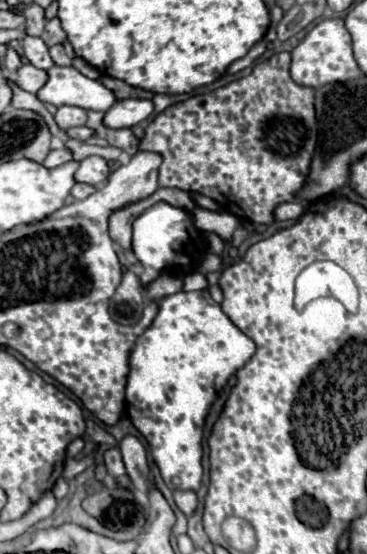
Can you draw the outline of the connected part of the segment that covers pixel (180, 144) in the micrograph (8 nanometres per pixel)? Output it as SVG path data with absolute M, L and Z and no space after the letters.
M280 52L274 54L272 58L260 62L254 66L254 70L244 76L238 78L214 92L208 94L196 94L190 96L188 100L176 102L172 106L168 106L164 112L156 114L144 128L144 136L138 140L138 150L148 150L148 152L158 152L162 156L162 166L160 166L160 186L166 188L178 188L178 190L186 190L186 192L196 192L196 194L204 194L208 198L212 198L220 208L224 208L226 212L248 220L252 224L272 224L274 222L274 208L282 202L292 202L294 194L304 186L306 176L308 176L308 168L310 168L310 158L316 146L316 114L314 114L314 90L312 88L304 88L300 84L296 84L290 78L290 54L288 52Z

